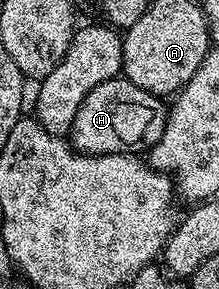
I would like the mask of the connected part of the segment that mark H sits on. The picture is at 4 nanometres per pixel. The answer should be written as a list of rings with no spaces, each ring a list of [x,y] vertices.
[[[120,75],[105,79],[105,83],[97,83],[97,87],[93,87],[85,95],[85,101],[77,107],[69,140],[78,153],[149,151],[154,147],[161,131],[165,131],[167,110],[164,98],[149,91],[141,91],[137,83],[129,83],[126,77]]]

